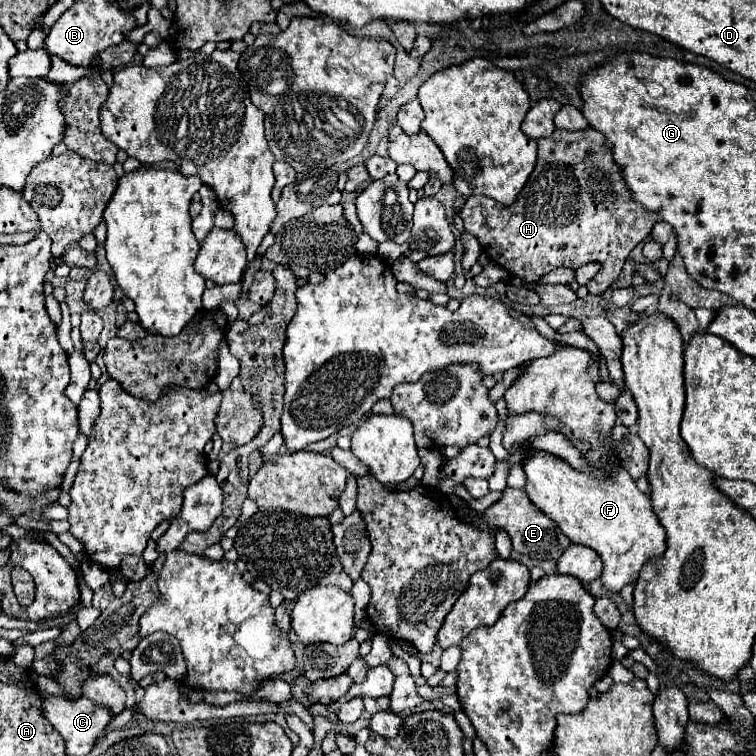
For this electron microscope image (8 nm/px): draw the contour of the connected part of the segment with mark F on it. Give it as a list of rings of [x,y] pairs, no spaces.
[[[507,411],[503,447],[511,453],[515,451],[515,447],[519,447],[525,455],[523,471],[527,475],[527,497],[549,519],[553,519],[573,543],[595,549],[605,563],[601,575],[603,585],[611,591],[621,591],[623,585],[637,579],[641,567],[651,557],[659,557],[665,551],[665,529],[655,519],[649,497],[637,489],[635,481],[625,469],[615,467],[609,477],[593,477],[573,469],[567,461],[559,459],[557,455],[531,447],[533,437],[545,435],[545,431],[563,433],[581,451],[581,455],[585,455],[591,449],[587,443],[575,439],[557,419],[535,411],[523,415]]]

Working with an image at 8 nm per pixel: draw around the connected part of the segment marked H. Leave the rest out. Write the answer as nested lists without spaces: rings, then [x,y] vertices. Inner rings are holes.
[[[591,127],[583,131],[555,129],[551,137],[539,139],[537,143],[537,165],[517,195],[517,201],[511,207],[501,207],[489,197],[467,199],[461,211],[465,231],[477,237],[493,263],[529,283],[539,281],[543,275],[559,267],[579,269],[587,263],[601,263],[601,271],[589,281],[587,287],[591,295],[603,295],[617,281],[629,253],[649,235],[653,223],[661,221],[661,217],[657,213],[645,211],[645,207],[631,199],[625,181],[621,179],[621,167],[613,163],[613,157],[605,147],[605,135],[599,131]]]

